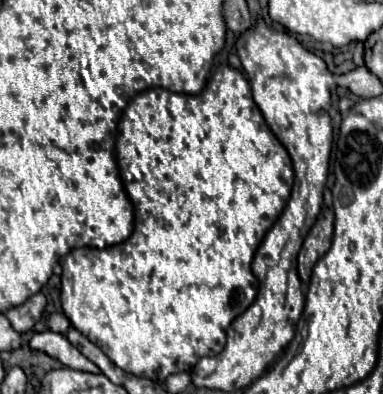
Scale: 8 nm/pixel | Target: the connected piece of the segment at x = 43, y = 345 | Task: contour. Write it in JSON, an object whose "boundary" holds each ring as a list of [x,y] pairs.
{"boundary":[[[50,330],[32,332],[28,344],[30,344],[32,350],[46,352],[48,356],[60,360],[68,368],[82,370],[82,372],[94,372],[94,374],[100,372],[100,368],[94,362],[90,362],[88,358],[84,358],[62,334],[56,334],[56,332],[50,332]]]}

